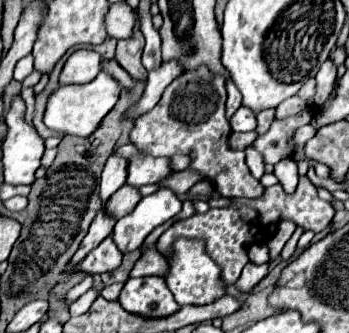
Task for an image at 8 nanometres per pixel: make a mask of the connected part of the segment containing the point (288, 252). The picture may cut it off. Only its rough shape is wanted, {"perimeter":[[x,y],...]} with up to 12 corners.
{"perimeter":[[296,228],[280,254],[286,261],[294,254],[304,230]]}

